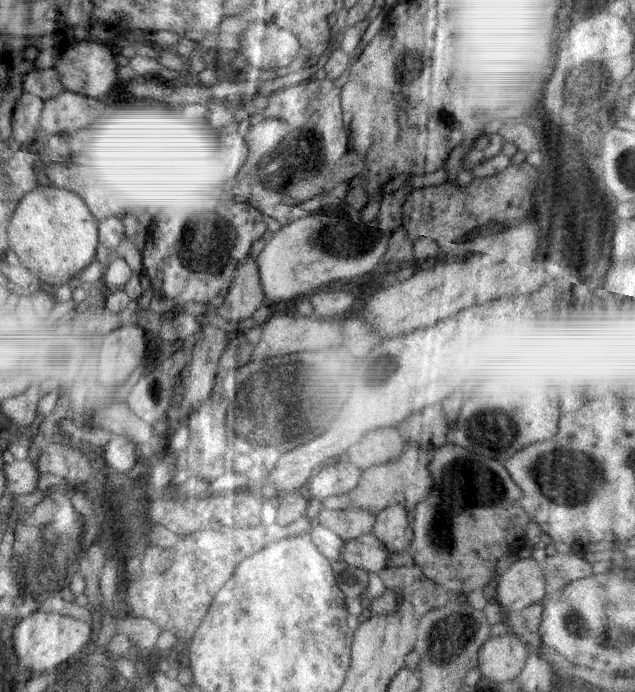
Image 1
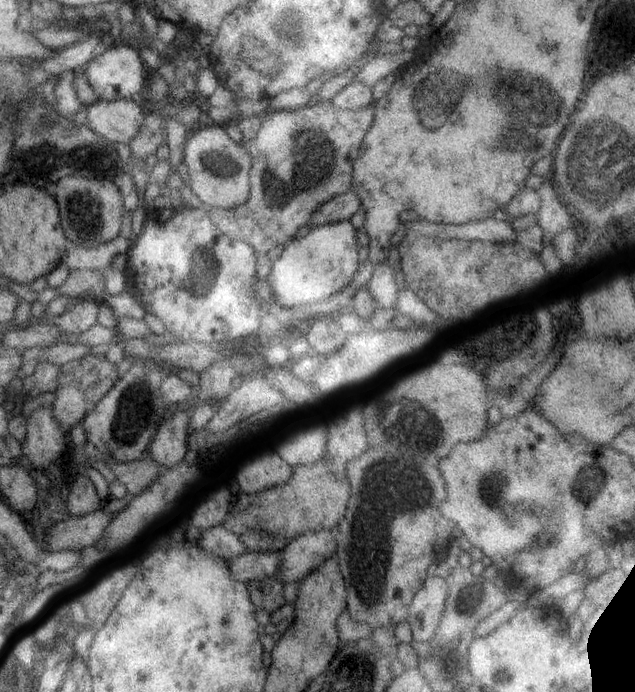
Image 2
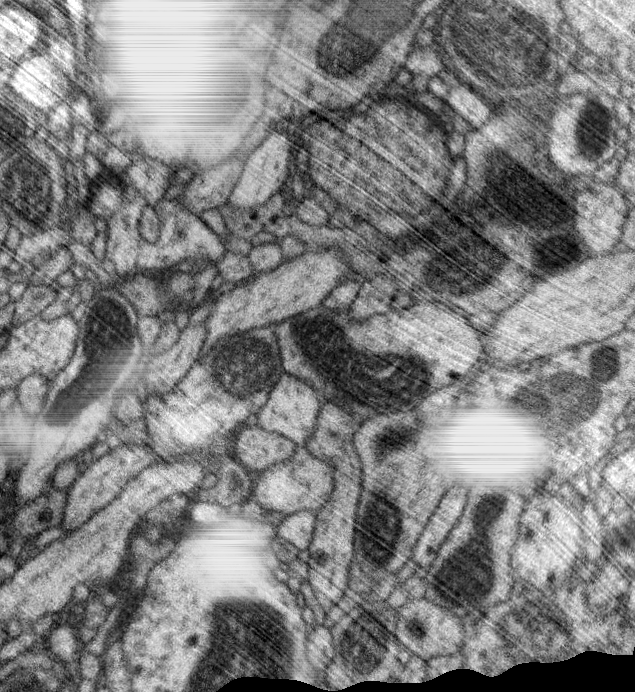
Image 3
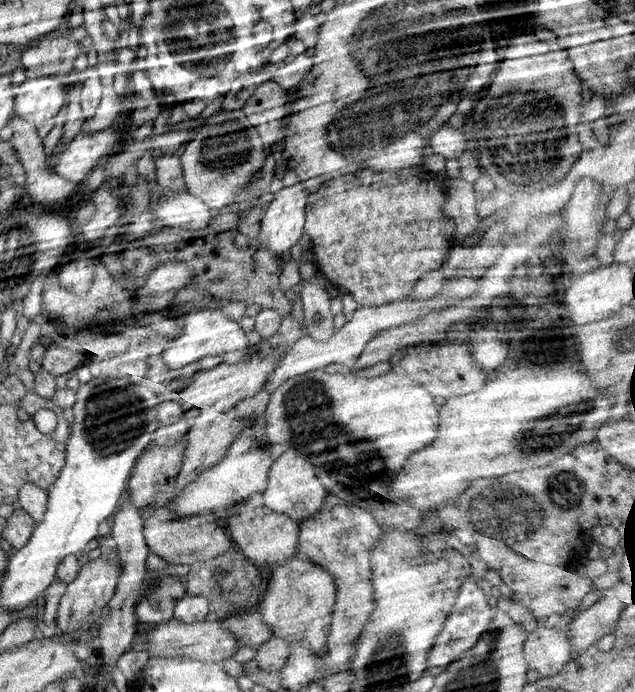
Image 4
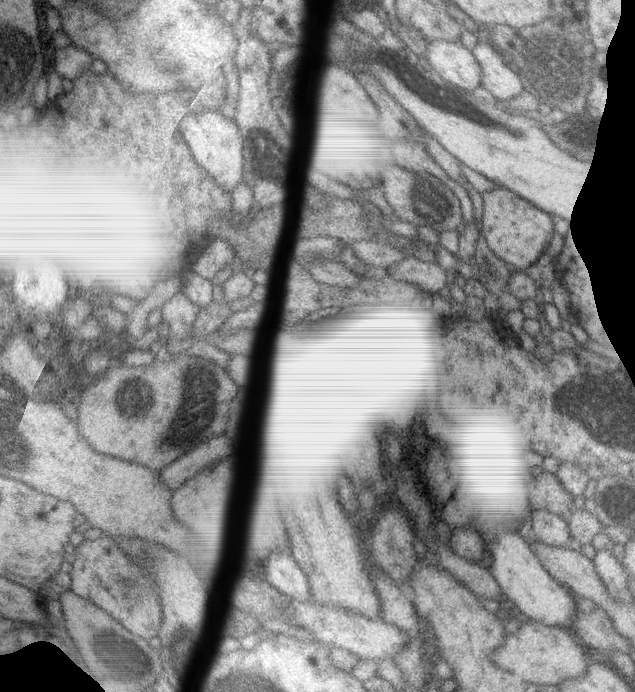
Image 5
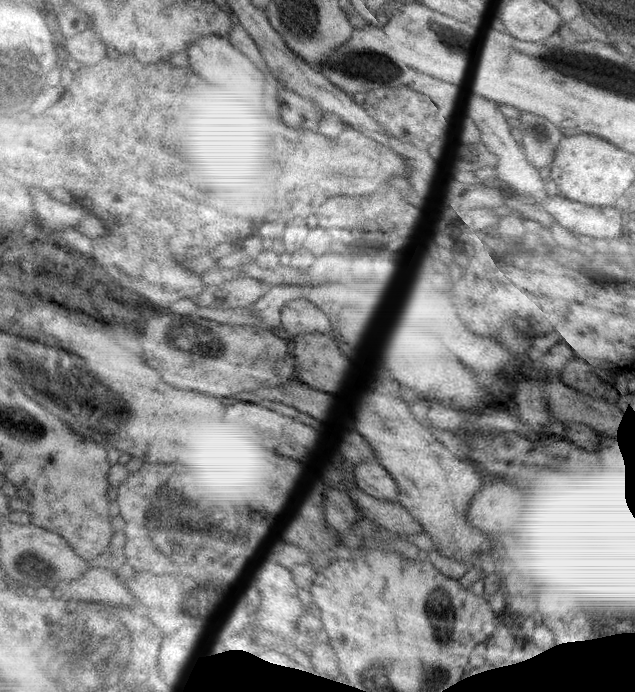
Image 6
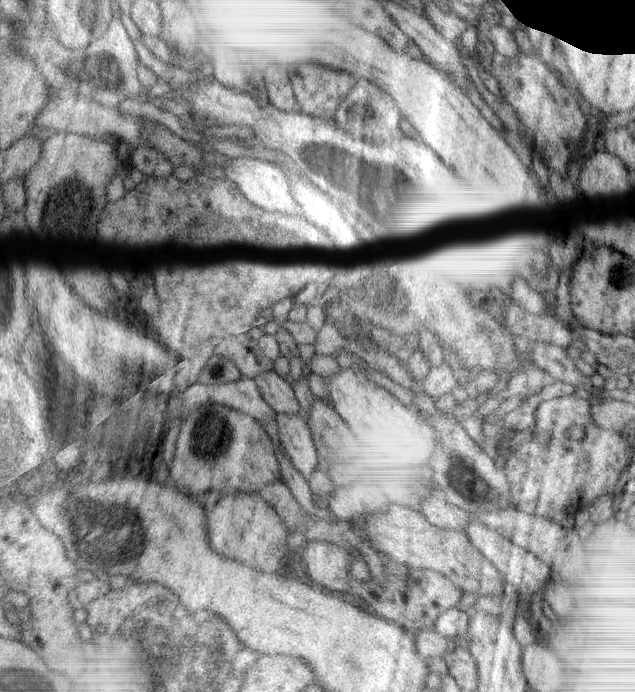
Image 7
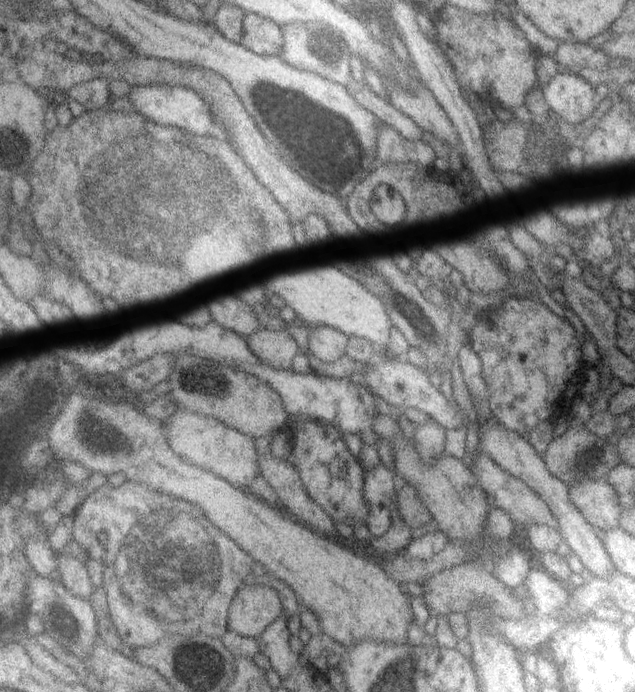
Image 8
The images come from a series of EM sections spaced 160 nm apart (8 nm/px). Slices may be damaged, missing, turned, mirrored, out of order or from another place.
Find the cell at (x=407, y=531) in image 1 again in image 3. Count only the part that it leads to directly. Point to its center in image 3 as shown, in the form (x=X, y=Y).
(x=296, y=530)

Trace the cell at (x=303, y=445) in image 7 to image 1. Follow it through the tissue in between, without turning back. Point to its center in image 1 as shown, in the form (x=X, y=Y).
(x=382, y=446)

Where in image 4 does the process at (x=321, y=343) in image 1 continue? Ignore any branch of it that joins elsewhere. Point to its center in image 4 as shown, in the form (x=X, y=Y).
(x=153, y=483)

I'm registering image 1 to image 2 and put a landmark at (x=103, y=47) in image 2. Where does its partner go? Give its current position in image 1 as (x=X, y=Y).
(x=57, y=39)

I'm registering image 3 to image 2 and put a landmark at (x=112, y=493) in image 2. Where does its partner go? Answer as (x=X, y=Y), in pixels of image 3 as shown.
(x=92, y=437)

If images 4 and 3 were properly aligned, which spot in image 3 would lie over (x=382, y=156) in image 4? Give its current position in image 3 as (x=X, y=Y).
(x=361, y=72)

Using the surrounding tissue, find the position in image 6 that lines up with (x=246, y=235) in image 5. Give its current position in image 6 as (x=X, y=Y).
(x=294, y=177)

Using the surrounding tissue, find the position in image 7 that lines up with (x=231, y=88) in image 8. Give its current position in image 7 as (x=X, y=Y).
(x=287, y=149)

